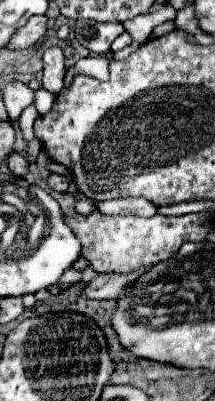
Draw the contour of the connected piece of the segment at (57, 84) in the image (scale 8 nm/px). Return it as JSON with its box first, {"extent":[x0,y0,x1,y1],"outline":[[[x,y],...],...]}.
{"extent":[41,47,67,95],"outline":[[[59,47],[45,49],[45,55],[43,55],[43,79],[41,79],[43,89],[57,95],[63,89],[65,73],[67,73],[67,69],[65,69],[65,63],[63,63],[63,51]]]}

